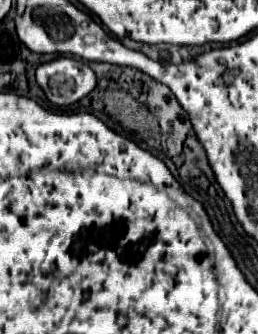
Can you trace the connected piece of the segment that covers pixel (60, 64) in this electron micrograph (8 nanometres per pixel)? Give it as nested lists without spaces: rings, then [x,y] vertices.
[[[60,56],[38,66],[36,82],[52,104],[68,106],[94,90],[96,74],[78,58]]]

